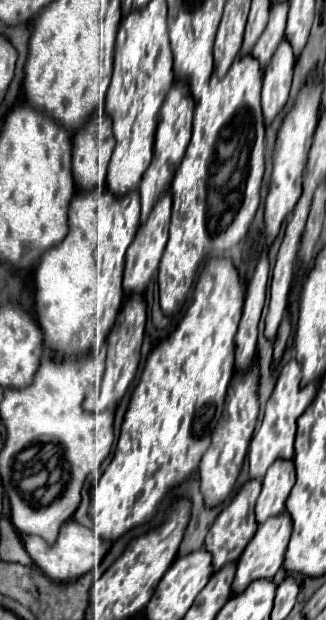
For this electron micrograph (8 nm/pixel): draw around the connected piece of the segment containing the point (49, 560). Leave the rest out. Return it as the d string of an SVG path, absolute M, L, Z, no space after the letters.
M67 520L61 526L59 538L57 538L57 542L53 546L45 544L39 536L25 536L23 538L23 544L25 544L25 550L29 552L31 560L39 566L39 570L47 578L51 578L53 582L69 582L69 580L77 580L77 578L85 576L87 572L91 572L95 568L95 564L101 562L103 556L109 550L109 544L107 542L105 542L105 546L99 546L98 543L103 539L97 541L95 534L89 529L93 531L93 522L91 522L91 526L81 526L75 520Z

